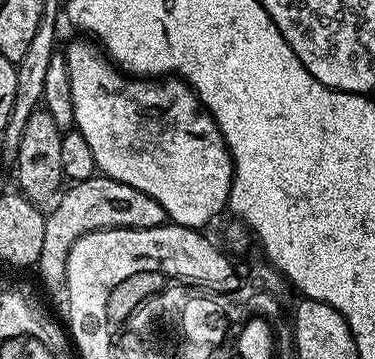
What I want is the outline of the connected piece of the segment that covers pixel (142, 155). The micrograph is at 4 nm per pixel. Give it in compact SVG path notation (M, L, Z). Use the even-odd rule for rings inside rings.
M77 38L69 49L64 49L66 60L67 74L70 76L71 97L74 103L74 125L76 131L83 134L83 138L87 138L87 142L91 146L91 154L95 154L95 162L97 163L97 171L102 176L110 176L115 178L115 182L127 182L127 186L135 186L135 190L143 190L143 194L151 194L151 198L155 198L155 202L159 202L163 206L166 217L172 223L183 226L184 228L204 229L204 224L209 224L213 220L213 216L217 216L222 211L226 211L229 203L229 195L231 194L231 186L233 185L233 157L229 155L229 148L225 145L225 140L221 136L221 131L217 129L217 124L213 121L212 116L205 111L197 95L193 93L192 88L180 78L134 78L121 71L104 51L92 39Z

